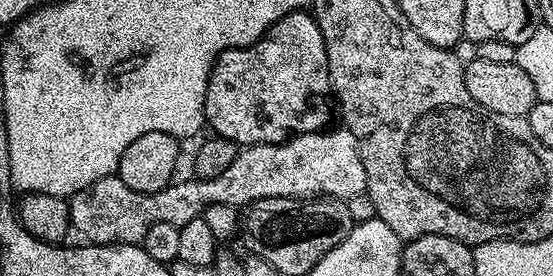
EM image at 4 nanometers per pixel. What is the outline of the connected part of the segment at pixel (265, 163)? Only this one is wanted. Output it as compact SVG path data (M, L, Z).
M326 128L316 134L298 134L287 142L277 142L266 146L247 146L238 149L235 160L215 180L186 177L186 182L174 180L159 192L135 192L135 188L127 188L123 180L110 176L103 180L95 180L87 188L68 199L69 225L74 231L82 234L86 243L99 245L131 245L144 243L147 228L151 224L171 224L180 228L191 220L202 217L205 209L213 204L227 204L236 208L248 207L249 203L264 198L339 198L348 200L351 196L365 193L365 169L359 156L359 148L355 144L355 136L344 128Z

